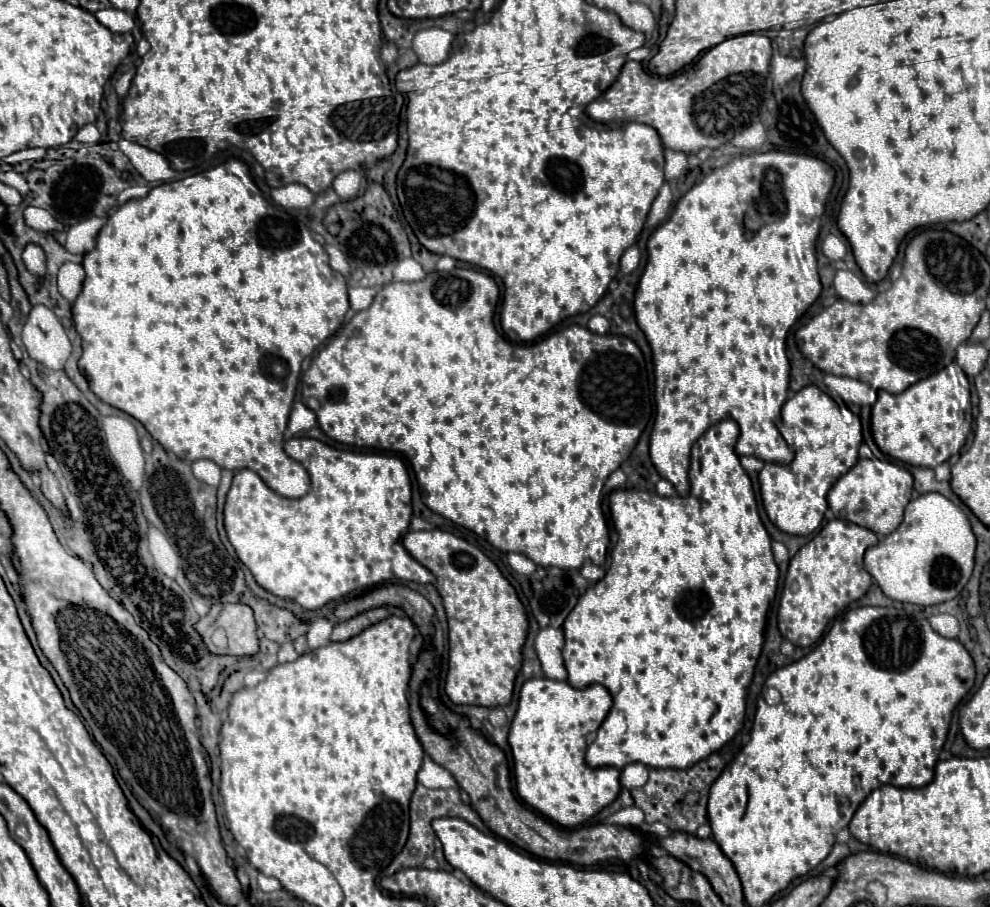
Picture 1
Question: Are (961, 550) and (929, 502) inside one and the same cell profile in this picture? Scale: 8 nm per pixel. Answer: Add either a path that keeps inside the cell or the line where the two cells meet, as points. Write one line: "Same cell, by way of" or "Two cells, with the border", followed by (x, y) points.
Same cell, by way of (934, 531)

